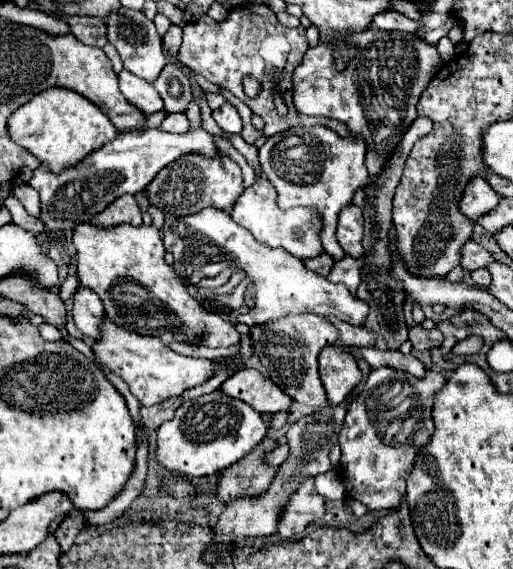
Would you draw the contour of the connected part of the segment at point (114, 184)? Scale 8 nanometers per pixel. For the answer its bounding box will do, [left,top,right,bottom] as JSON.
[28,129,218,231]

